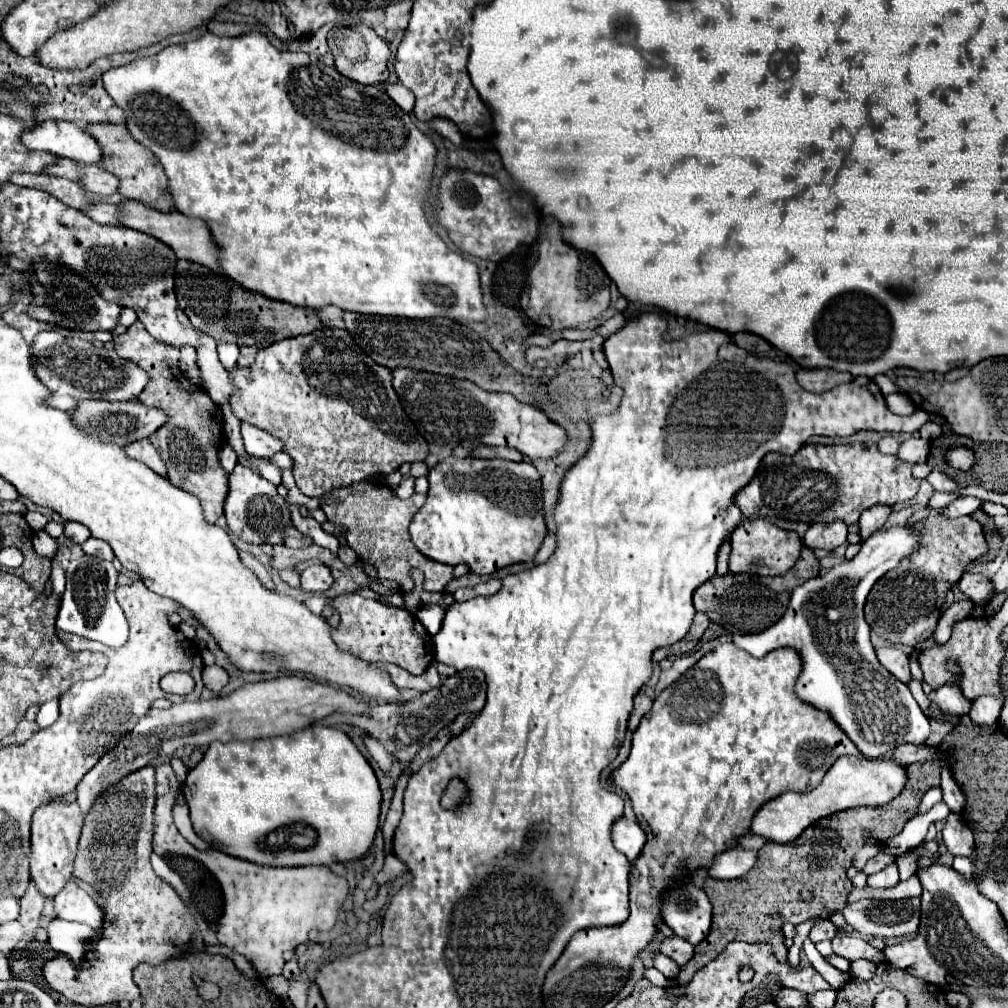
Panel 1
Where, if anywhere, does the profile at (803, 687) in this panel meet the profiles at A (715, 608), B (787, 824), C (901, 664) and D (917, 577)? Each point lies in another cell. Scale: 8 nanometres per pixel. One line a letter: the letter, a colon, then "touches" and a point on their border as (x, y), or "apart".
A: touches (783, 612)
B: touches (872, 758)
C: touches (887, 669)
D: touches (886, 573)

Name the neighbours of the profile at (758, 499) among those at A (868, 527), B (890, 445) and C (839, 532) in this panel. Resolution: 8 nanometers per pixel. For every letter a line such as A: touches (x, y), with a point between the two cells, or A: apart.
A: touches (872, 507)
B: touches (883, 452)
C: touches (830, 522)

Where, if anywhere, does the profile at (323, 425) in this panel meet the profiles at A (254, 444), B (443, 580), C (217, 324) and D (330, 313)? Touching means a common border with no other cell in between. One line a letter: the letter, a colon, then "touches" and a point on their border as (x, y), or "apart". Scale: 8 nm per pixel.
A: touches (266, 432)
B: touches (342, 485)
C: touches (291, 337)
D: touches (333, 327)

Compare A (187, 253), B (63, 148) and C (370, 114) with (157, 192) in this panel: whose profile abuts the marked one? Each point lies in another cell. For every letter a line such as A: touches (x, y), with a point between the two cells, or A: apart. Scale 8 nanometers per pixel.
A: touches (148, 205)
B: touches (97, 143)
C: touches (159, 163)

